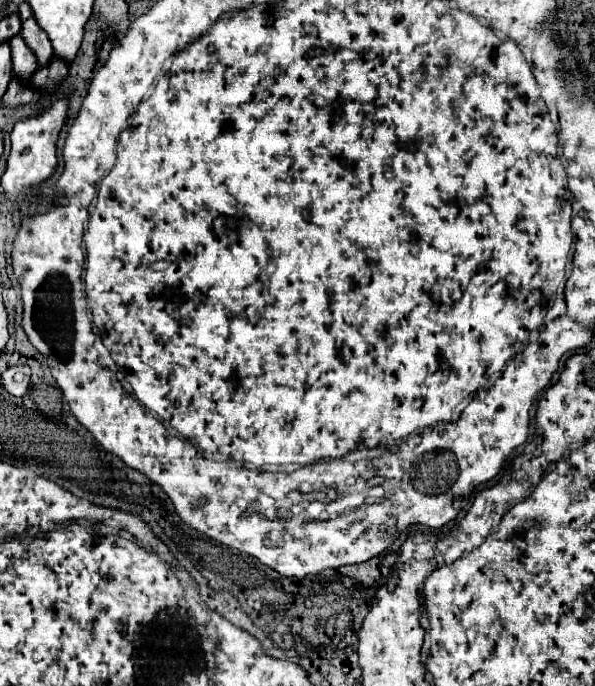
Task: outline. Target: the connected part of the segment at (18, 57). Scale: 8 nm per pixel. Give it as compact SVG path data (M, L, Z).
M21 34L13 36L9 44L11 44L11 54L13 54L15 76L19 76L23 82L29 82L37 68L37 60L33 60L33 52L29 52L29 46L21 40Z

